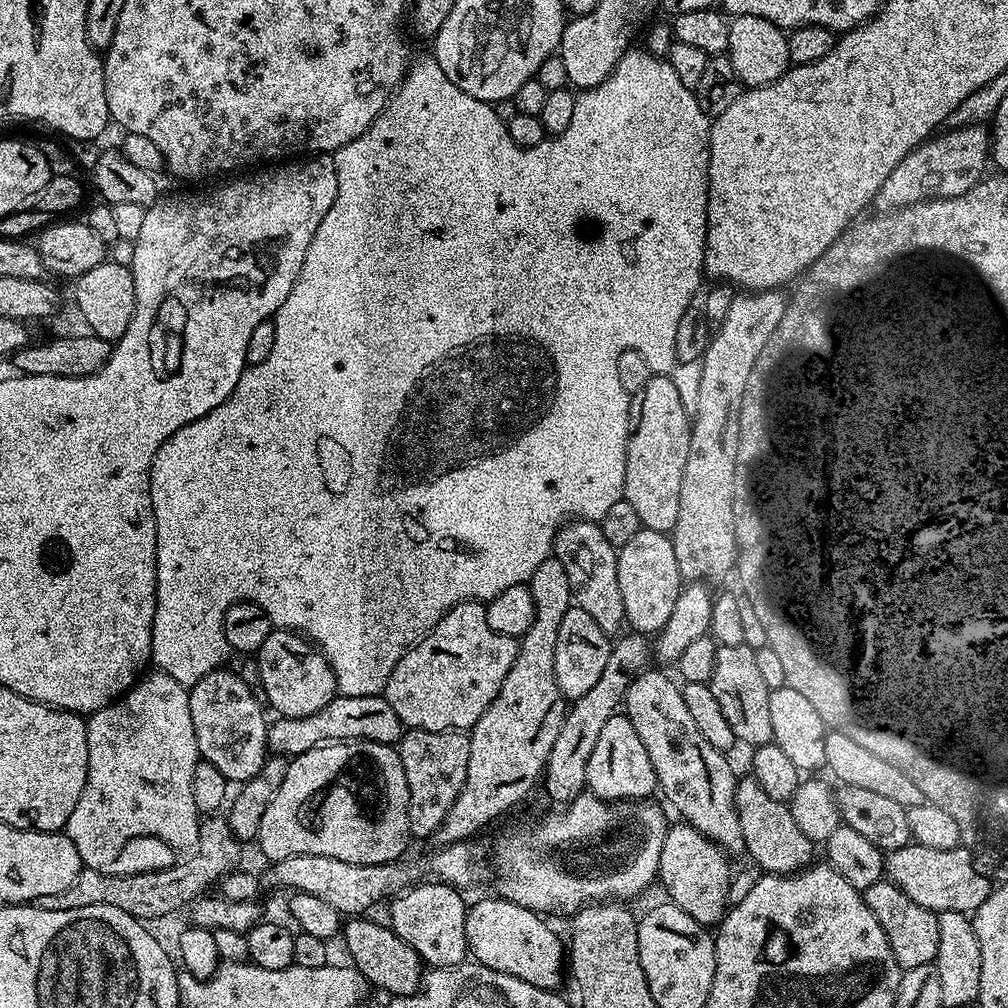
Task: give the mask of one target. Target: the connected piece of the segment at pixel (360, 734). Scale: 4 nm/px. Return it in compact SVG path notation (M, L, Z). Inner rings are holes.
M337 694L318 714L310 714L306 718L290 718L282 716L271 721L268 730L268 746L275 755L287 756L289 758L302 754L311 748L319 748L322 744L343 744L346 740L369 740L379 744L399 745L400 737L406 729L398 714L394 714L394 706L383 694L379 696L341 696Z

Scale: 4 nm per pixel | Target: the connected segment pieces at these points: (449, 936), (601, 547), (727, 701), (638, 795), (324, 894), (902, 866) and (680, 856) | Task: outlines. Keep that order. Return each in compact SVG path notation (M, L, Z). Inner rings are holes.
M439 882L417 883L401 891L391 901L392 913L386 917L394 934L406 942L421 958L425 965L432 968L463 964L470 953L466 942L466 914L469 905L464 904L461 889L451 888Z
M573 519L557 531L554 558L562 562L570 578L570 590L575 607L586 610L598 626L609 634L616 634L625 627L622 589L618 586L618 550L606 542L599 523L590 520ZM616 632L616 633L615 633Z
M746 643L738 646L717 647L714 674L708 679L708 685L710 690L714 690L714 698L718 702L718 707L722 709L726 723L730 725L730 730L734 730L736 739L741 745L748 744L749 749L754 749L761 748L764 744L773 743L774 725L770 723L770 694L772 689L766 686L766 682L762 678L755 648Z
M617 714L606 722L598 743L594 746L594 754L590 754L590 762L586 762L586 788L591 795L603 800L642 800L651 797L658 785L654 766L650 766L650 754L646 754L646 746L642 746L642 738L638 738L634 726L627 715Z
M294 854L290 858L269 863L264 880L272 888L288 888L289 893L305 892L323 898L348 918L368 914L379 900L391 897L413 883L412 868L405 862L390 864L355 864L338 862L338 858L322 858L322 854Z
M915 842L902 846L898 850L887 853L886 876L893 884L918 902L918 906L926 906L934 913L963 912L971 914L986 902L992 892L993 881L983 876L976 869L977 861L967 848L961 846L954 850L930 850L930 846L922 846Z
M676 822L669 827L662 842L659 883L668 891L667 899L676 904L694 922L705 926L719 925L729 907L728 891L732 886L733 869L728 869L729 857L710 838L706 838L689 824Z

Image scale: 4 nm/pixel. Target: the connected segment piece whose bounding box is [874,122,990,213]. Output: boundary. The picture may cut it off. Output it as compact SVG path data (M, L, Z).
M977 122L947 131L941 131L925 140L910 154L906 154L906 158L902 158L894 170L890 170L890 178L882 182L874 201L881 213L920 204L924 200L945 200L961 196L980 183L985 175L984 167L990 164L989 129Z

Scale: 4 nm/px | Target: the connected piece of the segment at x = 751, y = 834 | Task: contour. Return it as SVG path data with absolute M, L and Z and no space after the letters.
M750 774L742 776L736 783L735 806L738 814L739 830L745 853L763 873L769 875L792 875L813 863L812 850L814 844L796 824L789 805L770 797L761 789L761 784Z

